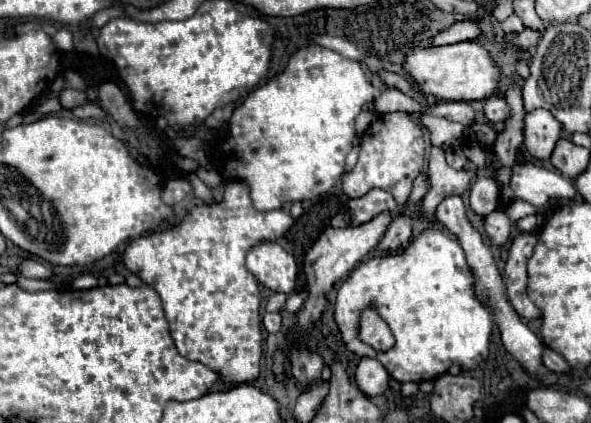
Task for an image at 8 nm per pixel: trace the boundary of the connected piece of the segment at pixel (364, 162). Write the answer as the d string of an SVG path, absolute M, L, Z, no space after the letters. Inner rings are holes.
M405 112L379 116L361 138L361 152L355 168L343 176L343 192L349 198L359 198L371 188L383 188L393 194L397 204L405 204L413 188L413 180L423 168L423 130L409 120Z

